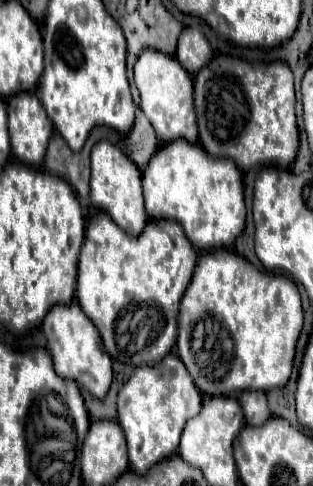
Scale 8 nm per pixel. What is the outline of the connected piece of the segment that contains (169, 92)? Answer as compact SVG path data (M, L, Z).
M146 47L140 57L134 63L134 81L140 91L140 107L148 121L152 123L156 135L160 141L170 143L174 139L188 139L198 141L198 127L196 127L196 115L194 115L194 87L192 87L192 75L180 67L180 63L158 49Z

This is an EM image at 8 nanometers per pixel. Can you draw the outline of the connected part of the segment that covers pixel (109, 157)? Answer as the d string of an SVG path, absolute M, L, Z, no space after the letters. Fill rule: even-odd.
M100 141L94 145L92 149L92 179L90 179L90 203L96 209L106 211L114 223L124 229L128 235L136 237L142 233L146 221L148 221L148 213L144 207L144 199L142 199L142 183L140 183L140 169L136 167L136 163L126 157L120 147L108 143L108 141Z

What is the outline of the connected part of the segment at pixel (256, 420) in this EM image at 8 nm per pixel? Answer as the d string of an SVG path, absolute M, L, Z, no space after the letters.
M244 391L240 393L240 405L246 415L248 425L260 425L264 419L268 419L270 409L266 403L266 393L264 391Z

